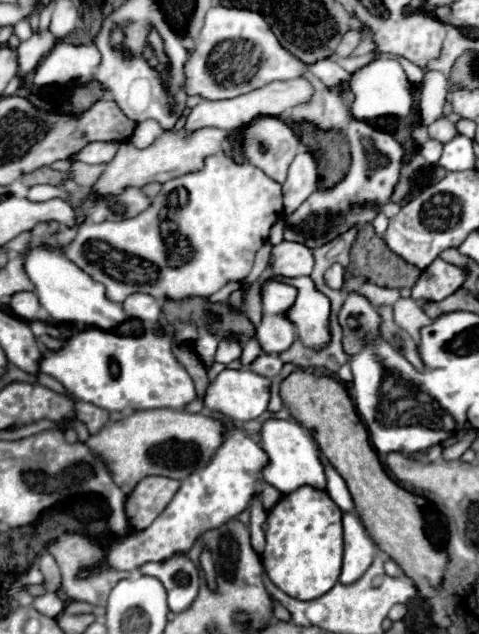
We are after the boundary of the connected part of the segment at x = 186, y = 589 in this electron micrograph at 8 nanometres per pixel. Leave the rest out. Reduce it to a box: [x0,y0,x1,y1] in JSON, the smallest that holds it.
[140,552,200,614]

